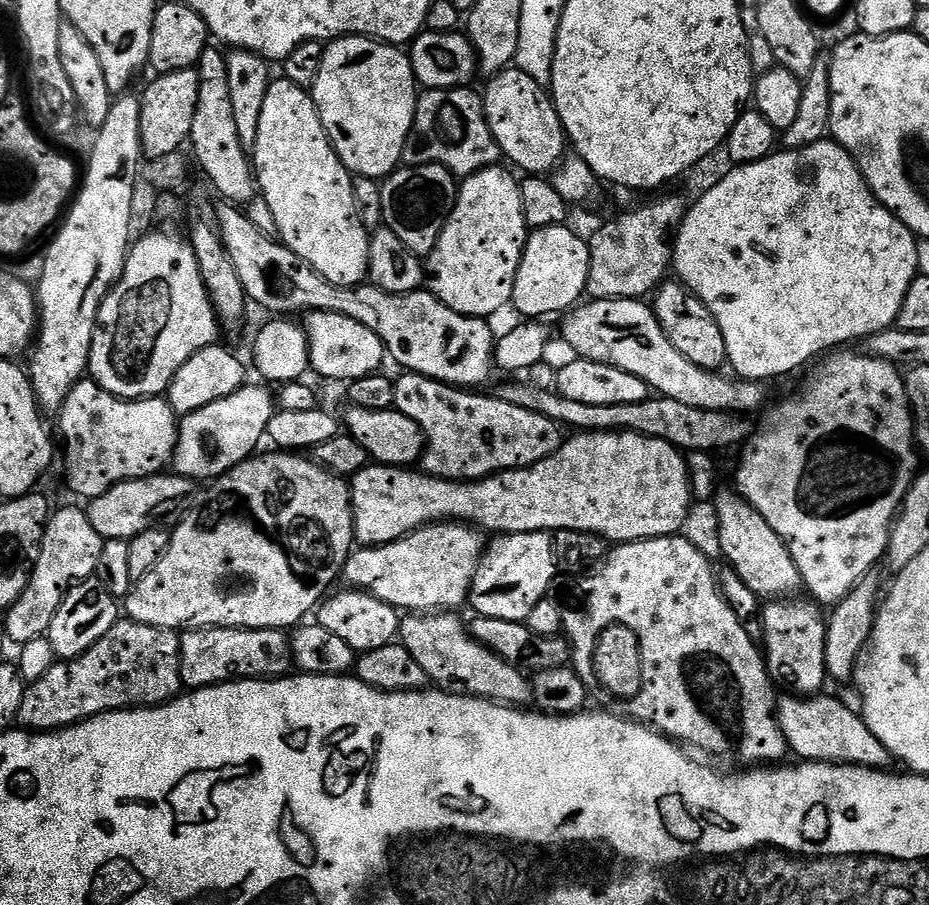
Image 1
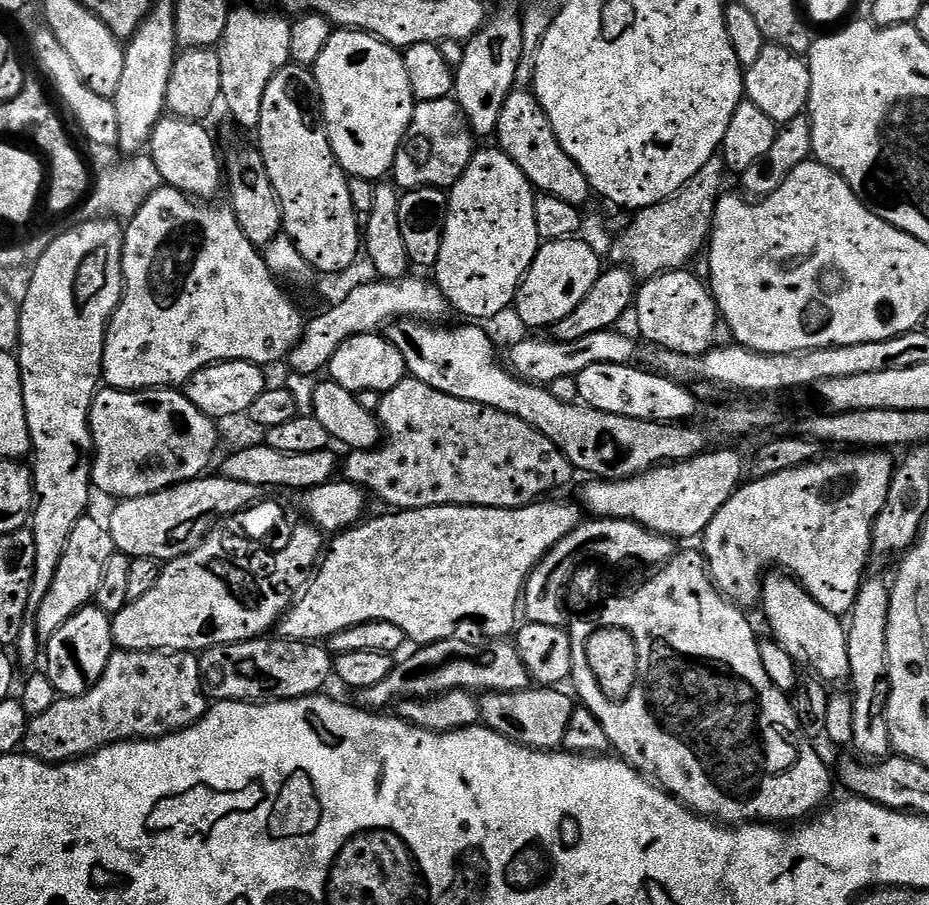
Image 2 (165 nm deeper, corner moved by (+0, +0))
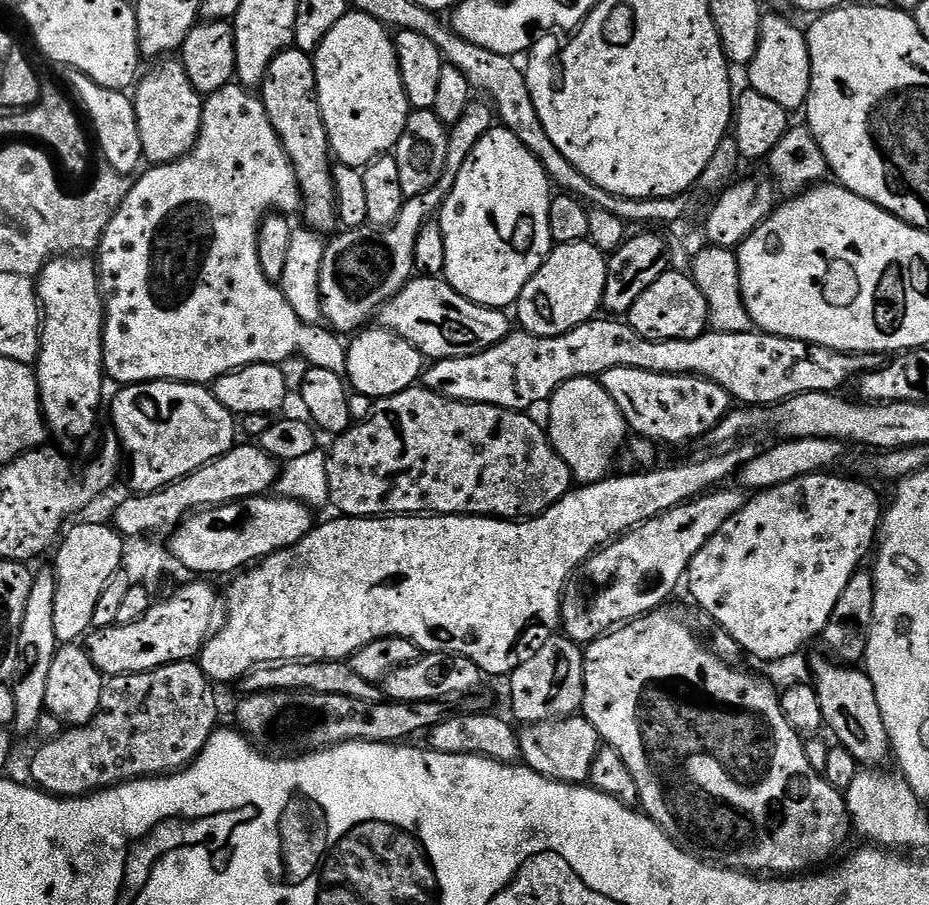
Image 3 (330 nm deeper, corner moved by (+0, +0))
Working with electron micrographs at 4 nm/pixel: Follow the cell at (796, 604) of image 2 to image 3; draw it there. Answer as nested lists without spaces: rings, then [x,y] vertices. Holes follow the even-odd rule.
[[[823,658],[816,664],[814,687],[818,702],[822,706],[824,728],[836,735],[835,743],[846,749],[860,766],[878,766],[890,756],[888,731],[878,706],[876,691],[867,671],[856,666],[845,666],[840,662]]]

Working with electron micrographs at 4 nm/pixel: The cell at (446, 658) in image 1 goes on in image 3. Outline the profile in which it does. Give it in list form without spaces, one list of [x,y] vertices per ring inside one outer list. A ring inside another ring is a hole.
[[[582,714],[565,716],[562,720],[547,720],[526,724],[519,729],[520,760],[551,780],[562,784],[584,784],[594,762],[594,754],[601,746],[599,734]]]

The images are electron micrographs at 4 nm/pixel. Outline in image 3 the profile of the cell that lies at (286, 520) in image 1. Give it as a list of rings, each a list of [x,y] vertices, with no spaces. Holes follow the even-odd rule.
[[[193,579],[177,587],[173,596],[157,599],[138,622],[89,631],[86,647],[94,666],[105,677],[111,678],[126,672],[149,672],[179,660],[196,660],[213,631],[212,619],[216,616],[216,592],[208,584],[211,583]]]

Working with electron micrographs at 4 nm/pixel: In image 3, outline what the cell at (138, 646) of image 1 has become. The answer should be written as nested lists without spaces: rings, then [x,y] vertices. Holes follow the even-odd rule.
[[[179,660],[173,664],[164,664],[162,667],[155,668],[149,672],[126,672],[123,676],[111,677],[105,683],[100,705],[90,722],[65,727],[64,733],[61,736],[53,740],[43,741],[39,745],[40,749],[33,754],[32,765],[28,768],[29,774],[32,775],[30,777],[31,783],[52,796],[87,796],[90,792],[99,792],[102,788],[110,788],[113,784],[126,780],[167,776],[173,772],[180,771],[181,768],[188,767],[195,760],[196,755],[206,746],[206,742],[212,737],[212,733],[217,731],[215,690],[217,691],[213,681],[209,680],[207,674],[200,669],[199,663],[196,660]]]

